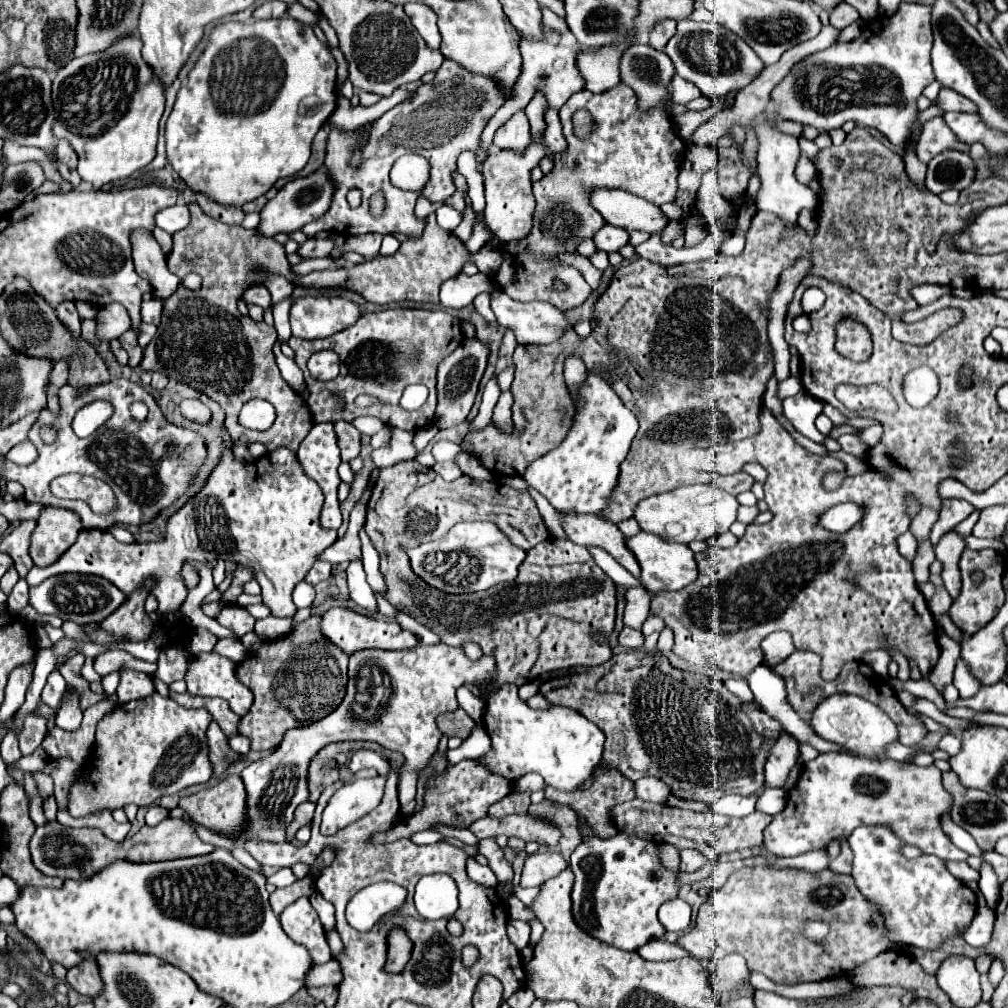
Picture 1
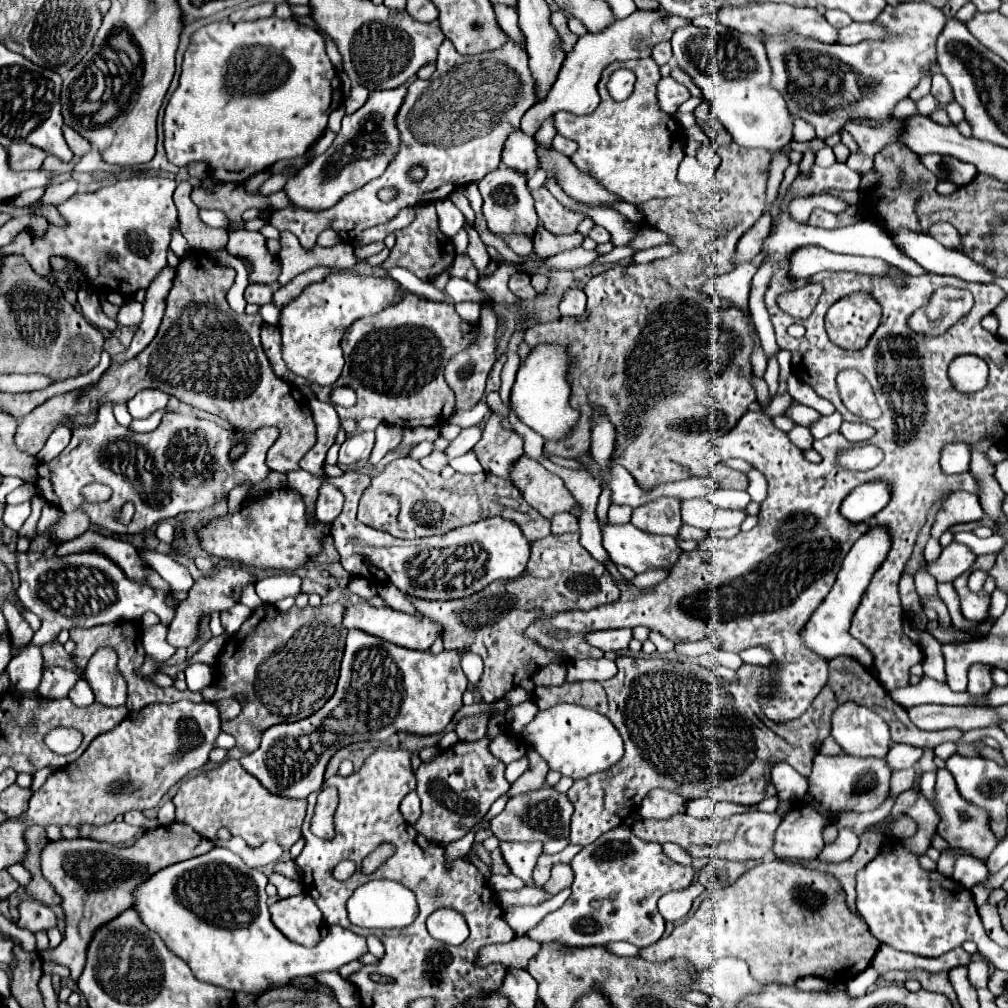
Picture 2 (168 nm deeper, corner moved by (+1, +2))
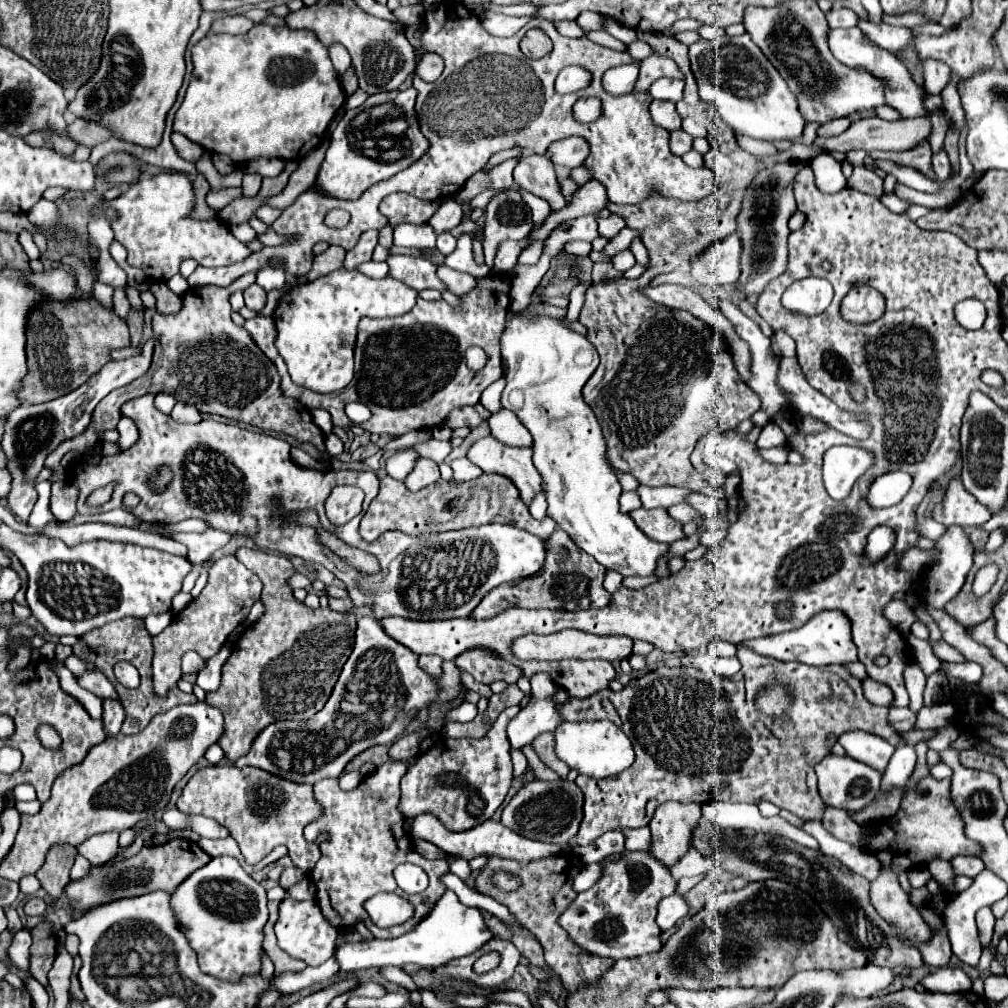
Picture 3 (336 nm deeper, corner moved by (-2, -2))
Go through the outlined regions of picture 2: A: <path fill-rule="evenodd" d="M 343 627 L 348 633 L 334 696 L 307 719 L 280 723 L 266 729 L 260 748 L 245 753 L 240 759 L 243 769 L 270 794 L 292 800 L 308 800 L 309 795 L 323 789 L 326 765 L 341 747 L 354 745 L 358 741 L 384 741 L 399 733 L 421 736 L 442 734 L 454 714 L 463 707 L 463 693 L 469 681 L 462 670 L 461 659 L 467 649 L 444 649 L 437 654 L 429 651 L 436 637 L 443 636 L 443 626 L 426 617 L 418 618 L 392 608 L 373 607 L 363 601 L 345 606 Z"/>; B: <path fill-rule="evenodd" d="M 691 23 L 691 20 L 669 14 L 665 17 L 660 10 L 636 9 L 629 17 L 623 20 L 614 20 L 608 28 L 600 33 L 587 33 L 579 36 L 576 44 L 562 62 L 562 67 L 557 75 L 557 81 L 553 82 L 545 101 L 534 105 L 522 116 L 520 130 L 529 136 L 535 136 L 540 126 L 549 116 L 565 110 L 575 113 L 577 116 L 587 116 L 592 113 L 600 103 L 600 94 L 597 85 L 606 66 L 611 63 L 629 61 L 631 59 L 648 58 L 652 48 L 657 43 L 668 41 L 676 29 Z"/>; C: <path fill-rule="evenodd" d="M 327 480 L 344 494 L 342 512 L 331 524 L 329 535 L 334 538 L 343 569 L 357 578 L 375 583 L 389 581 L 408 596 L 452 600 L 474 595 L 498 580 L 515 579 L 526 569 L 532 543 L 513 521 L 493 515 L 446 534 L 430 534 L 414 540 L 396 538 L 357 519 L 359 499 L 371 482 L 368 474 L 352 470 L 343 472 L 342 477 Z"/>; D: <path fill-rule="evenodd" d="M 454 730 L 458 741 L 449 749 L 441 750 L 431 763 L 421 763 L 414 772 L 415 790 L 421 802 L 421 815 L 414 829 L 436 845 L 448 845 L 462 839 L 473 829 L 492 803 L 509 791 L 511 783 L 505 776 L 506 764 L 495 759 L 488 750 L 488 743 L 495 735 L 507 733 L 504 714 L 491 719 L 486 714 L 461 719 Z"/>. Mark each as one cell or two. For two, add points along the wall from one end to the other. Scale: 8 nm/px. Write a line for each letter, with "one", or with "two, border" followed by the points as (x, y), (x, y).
A: two, border (348, 631), (356, 628), (398, 646), (409, 649), (428, 650)
B: one
C: one
D: two, border (490, 719), (487, 724), (487, 731), (481, 738), (472, 741), (460, 741)

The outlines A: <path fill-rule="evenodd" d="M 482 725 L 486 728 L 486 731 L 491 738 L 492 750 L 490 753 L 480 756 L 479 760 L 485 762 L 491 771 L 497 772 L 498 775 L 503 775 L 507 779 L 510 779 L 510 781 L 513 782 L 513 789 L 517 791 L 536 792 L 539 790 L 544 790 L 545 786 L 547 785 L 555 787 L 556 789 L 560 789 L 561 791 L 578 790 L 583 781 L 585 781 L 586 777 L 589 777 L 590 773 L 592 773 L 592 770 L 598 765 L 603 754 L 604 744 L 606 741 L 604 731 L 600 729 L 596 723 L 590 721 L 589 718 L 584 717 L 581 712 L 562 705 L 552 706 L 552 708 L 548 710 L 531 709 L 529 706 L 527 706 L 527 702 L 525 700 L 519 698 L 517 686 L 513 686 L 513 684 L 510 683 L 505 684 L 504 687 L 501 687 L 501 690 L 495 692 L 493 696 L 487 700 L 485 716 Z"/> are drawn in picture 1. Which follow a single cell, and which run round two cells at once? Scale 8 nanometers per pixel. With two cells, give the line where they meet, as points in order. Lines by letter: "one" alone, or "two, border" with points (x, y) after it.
A: two, border (513, 782), (521, 774), (533, 771), (541, 777), (546, 785)

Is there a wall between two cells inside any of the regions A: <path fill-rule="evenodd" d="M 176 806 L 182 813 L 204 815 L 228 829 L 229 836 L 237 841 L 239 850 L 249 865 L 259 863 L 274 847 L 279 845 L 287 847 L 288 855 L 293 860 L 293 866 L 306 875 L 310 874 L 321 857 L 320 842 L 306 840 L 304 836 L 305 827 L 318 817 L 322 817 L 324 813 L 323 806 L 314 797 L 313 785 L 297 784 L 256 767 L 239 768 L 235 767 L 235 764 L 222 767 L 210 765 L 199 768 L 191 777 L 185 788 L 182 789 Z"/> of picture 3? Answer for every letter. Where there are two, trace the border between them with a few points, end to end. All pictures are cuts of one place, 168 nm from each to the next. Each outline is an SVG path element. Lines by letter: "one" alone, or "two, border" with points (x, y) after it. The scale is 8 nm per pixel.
A: one

